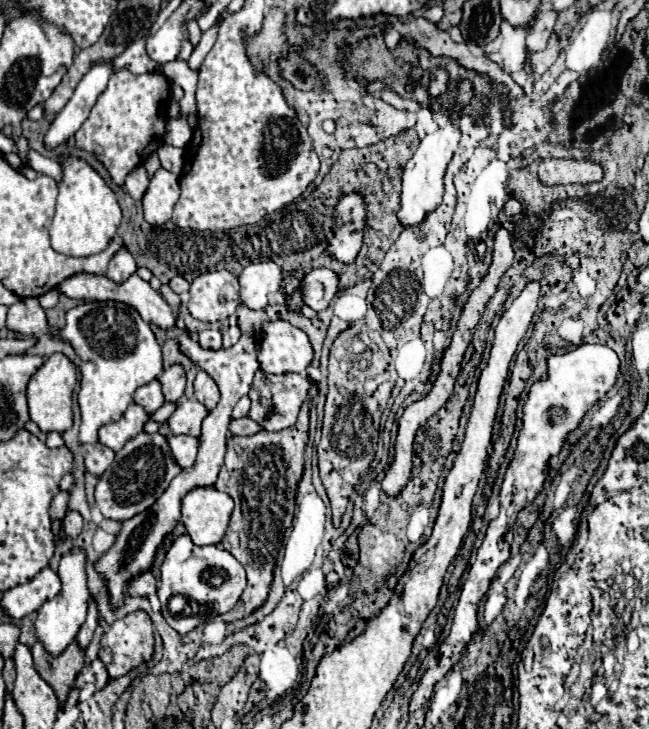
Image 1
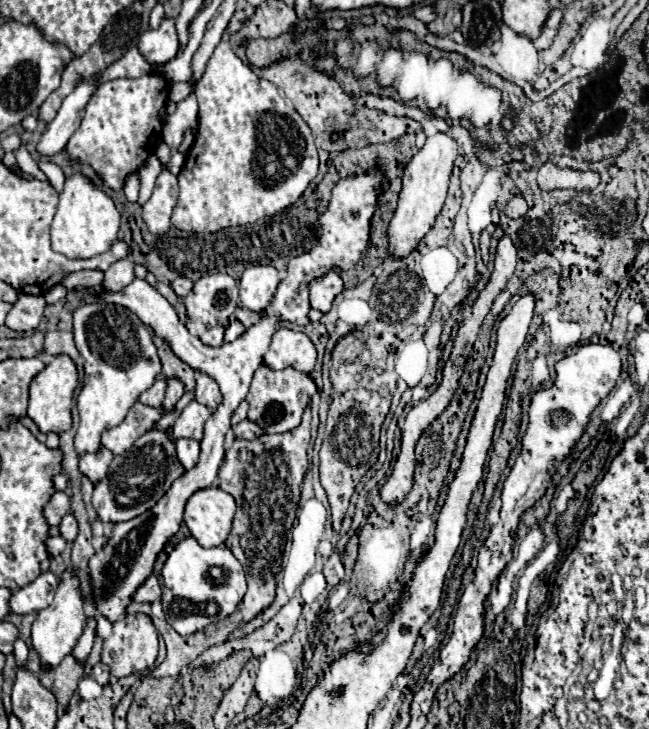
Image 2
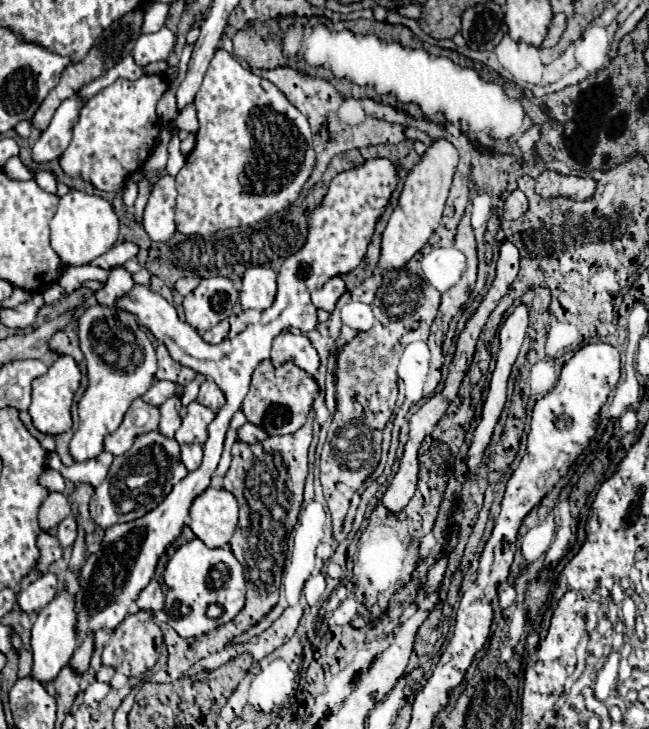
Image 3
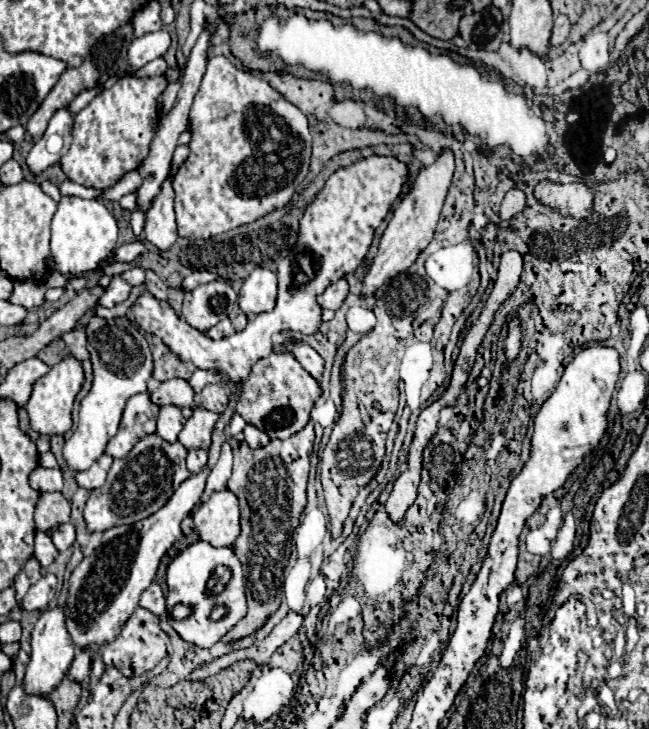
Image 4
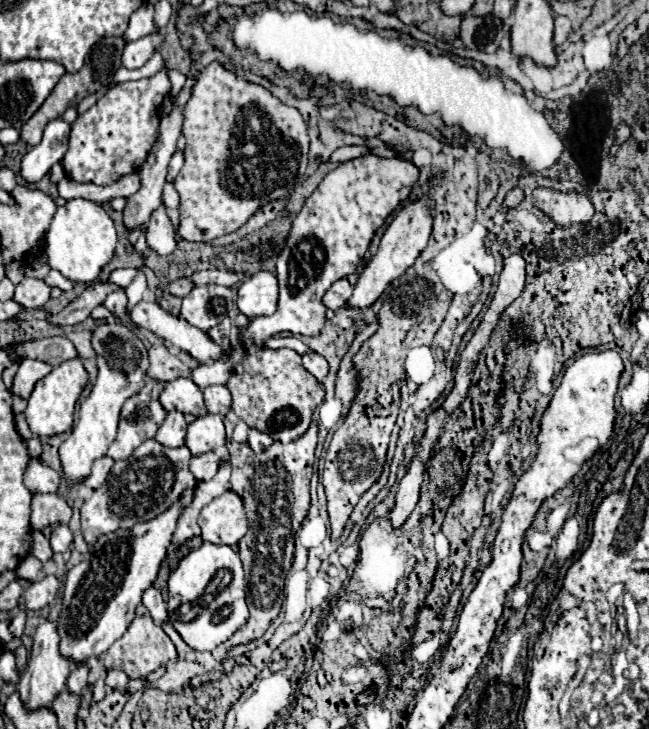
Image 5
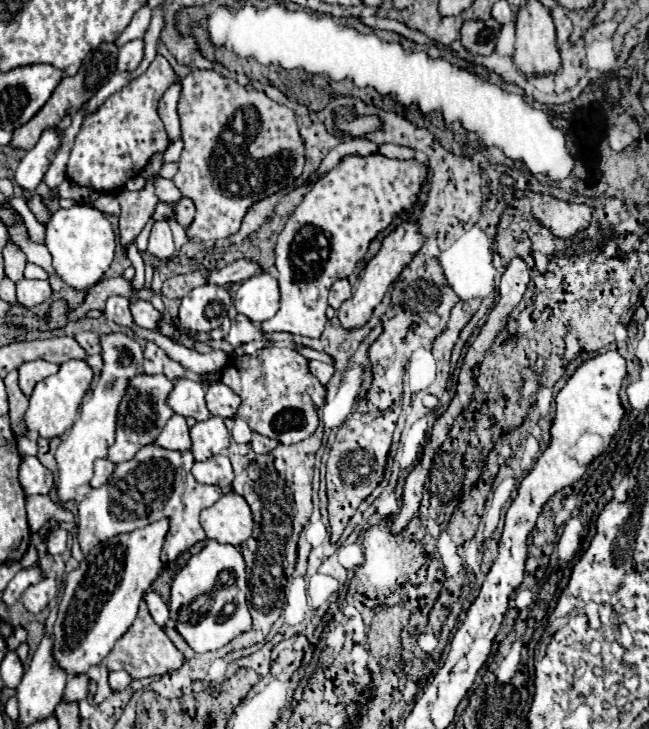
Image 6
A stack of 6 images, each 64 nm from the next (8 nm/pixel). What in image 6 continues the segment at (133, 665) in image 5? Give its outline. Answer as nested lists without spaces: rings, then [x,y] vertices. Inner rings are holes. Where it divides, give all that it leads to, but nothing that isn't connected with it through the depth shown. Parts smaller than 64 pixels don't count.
[[[140,602],[134,624],[114,644],[112,652],[104,658],[104,666],[108,670],[126,670],[132,678],[148,678],[148,676],[156,676],[156,674],[166,674],[170,670],[180,668],[182,662],[184,662],[182,652],[170,642],[170,638],[164,634],[164,630],[152,620],[144,602]]]

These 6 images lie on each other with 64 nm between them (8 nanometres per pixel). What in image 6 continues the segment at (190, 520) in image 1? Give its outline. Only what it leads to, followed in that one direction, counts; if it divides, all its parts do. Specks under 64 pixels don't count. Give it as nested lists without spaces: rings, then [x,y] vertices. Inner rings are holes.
[[[228,492],[216,504],[200,512],[200,524],[208,540],[240,546],[250,536],[254,522],[246,500],[236,492]]]

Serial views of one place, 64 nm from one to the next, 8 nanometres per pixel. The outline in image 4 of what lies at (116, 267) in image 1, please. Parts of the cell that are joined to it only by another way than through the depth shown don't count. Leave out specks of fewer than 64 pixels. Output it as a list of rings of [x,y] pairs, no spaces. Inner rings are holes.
[[[112,276],[112,282],[104,290],[104,294],[100,296],[98,304],[100,306],[106,306],[106,308],[112,308],[112,306],[124,302],[130,296],[130,290],[132,290],[132,286],[122,276]]]

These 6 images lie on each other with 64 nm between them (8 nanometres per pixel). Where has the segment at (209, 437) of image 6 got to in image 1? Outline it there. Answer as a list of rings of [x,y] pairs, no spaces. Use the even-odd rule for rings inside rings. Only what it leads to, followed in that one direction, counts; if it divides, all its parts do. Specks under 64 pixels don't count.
[[[180,400],[174,414],[168,418],[172,434],[190,434],[200,436],[200,424],[208,410],[198,400]]]

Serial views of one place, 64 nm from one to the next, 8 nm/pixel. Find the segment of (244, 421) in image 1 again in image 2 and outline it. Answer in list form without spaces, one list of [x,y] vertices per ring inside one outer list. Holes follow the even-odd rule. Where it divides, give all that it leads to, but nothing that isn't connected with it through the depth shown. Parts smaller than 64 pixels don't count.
[[[242,420],[242,422],[234,424],[232,432],[236,438],[246,438],[246,440],[252,440],[252,438],[258,438],[260,434],[264,434],[264,430],[258,424],[254,424],[252,420]]]

